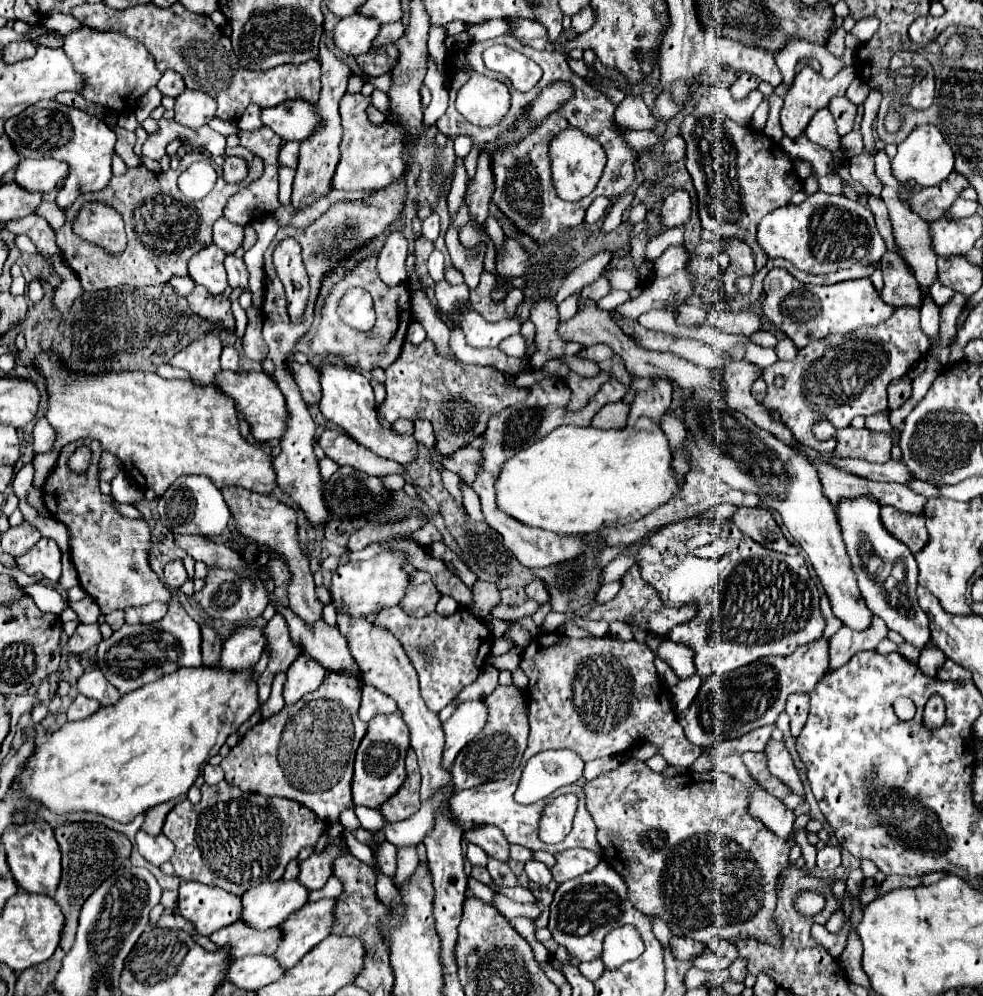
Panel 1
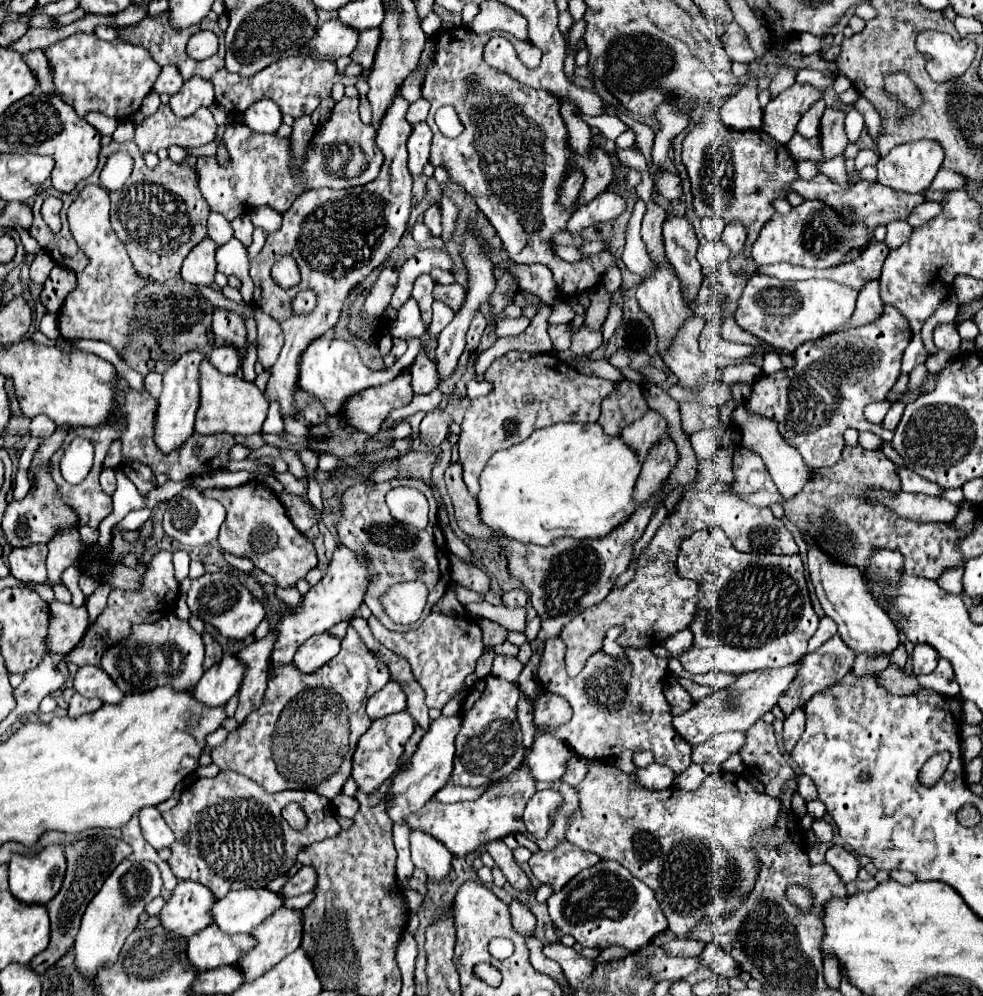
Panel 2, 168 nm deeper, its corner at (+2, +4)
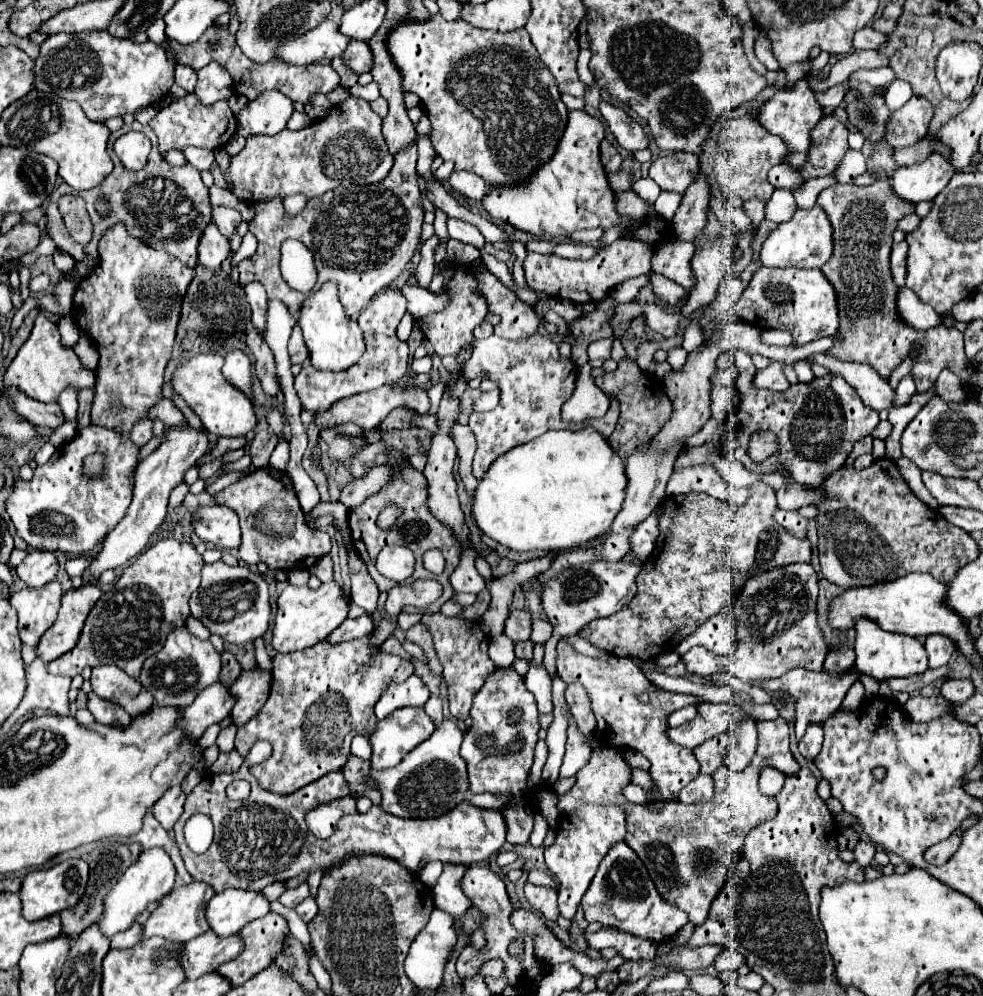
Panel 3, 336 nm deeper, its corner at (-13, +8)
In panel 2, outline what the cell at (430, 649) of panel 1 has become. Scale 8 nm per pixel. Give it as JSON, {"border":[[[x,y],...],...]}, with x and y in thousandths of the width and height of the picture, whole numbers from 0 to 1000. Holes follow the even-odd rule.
{"border":[[[438,614],[424,633],[418,633],[412,637],[394,633],[381,618],[377,618],[373,624],[375,624],[379,639],[390,649],[414,661],[422,683],[432,693],[432,705],[436,711],[449,713],[453,705],[461,697],[465,697],[465,693],[471,689],[473,679],[477,679],[483,673],[485,663],[493,653],[491,643],[489,643],[489,631],[483,624],[479,624],[479,620],[471,622],[471,620],[461,620],[461,618]]]}

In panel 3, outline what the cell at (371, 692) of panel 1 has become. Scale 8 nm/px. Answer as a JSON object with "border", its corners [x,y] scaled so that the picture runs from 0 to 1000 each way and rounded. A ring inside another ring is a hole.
{"border":[[[417,679],[409,687],[397,687],[383,705],[383,721],[389,723],[411,709],[431,709],[435,699],[435,689],[425,679]]]}

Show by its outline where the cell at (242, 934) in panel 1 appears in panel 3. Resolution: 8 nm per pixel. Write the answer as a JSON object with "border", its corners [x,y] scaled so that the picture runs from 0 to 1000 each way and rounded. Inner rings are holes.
{"border":[[[216,934],[208,936],[205,940],[193,944],[187,948],[185,956],[183,956],[183,970],[189,978],[189,984],[199,984],[212,976],[218,976],[224,968],[240,962],[246,956],[246,944],[244,940],[234,940],[232,944],[224,944],[224,940],[216,940]]]}

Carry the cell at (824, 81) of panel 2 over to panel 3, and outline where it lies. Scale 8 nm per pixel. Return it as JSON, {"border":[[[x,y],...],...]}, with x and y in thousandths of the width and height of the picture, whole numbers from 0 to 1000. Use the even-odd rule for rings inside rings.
{"border":[[[891,68],[891,70],[873,70],[867,74],[867,78],[883,80],[887,86],[905,86],[909,82],[909,70],[907,68]]]}

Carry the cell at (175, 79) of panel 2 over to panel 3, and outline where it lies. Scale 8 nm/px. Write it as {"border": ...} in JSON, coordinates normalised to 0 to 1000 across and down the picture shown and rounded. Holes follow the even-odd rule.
{"border":[[[179,64],[179,84],[187,88],[189,92],[197,92],[199,86],[199,70],[193,66],[183,66]]]}

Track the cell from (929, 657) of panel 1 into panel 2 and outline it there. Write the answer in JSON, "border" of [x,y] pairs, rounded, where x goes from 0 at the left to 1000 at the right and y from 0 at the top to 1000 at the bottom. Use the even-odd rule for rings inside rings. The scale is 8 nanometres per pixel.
{"border":[[[933,647],[929,653],[929,677],[945,677],[953,669],[953,655],[945,647]]]}

